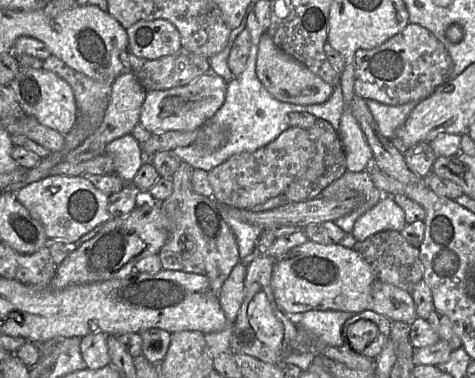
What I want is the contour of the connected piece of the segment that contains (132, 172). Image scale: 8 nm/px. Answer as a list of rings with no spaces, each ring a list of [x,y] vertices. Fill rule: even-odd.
[[[131,135],[117,138],[105,146],[104,154],[114,161],[114,173],[130,184],[146,160],[138,141]]]

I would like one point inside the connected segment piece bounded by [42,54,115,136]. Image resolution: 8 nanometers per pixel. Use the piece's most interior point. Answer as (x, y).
(92, 97)

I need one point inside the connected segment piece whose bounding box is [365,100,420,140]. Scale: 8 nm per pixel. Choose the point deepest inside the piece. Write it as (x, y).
(389, 118)

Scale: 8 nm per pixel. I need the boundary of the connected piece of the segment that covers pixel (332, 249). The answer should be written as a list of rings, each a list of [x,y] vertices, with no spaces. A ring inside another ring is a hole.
[[[309,240],[276,260],[271,287],[277,304],[289,315],[316,310],[356,314],[372,310],[372,287],[376,279],[371,266],[354,249]]]

